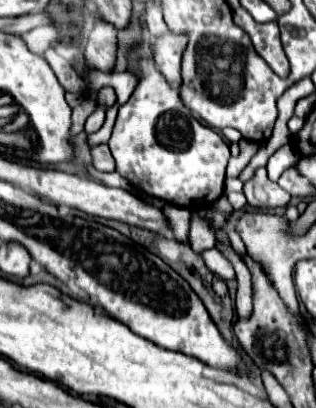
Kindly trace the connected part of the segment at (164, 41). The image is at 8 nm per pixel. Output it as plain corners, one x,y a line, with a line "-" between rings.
166,32
156,40
154,46
154,62
156,68
164,74
170,86
176,90
182,86
182,76
180,76
180,60
182,52
186,46
186,36
176,36
172,32

